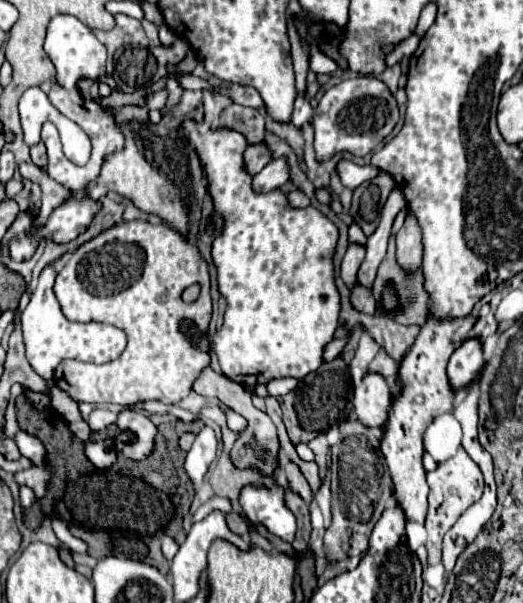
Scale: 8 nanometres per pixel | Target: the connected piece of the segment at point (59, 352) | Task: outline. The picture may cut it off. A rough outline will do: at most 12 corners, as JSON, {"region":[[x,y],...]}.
{"region":[[57,261],[21,313],[27,359],[53,379],[61,359],[109,363],[127,337],[105,323],[73,323],[53,293]]}

